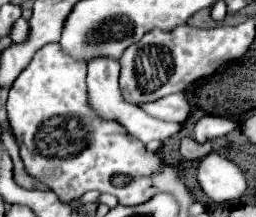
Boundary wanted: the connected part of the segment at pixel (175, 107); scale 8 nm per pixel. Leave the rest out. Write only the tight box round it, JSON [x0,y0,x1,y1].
[141,93,191,123]

